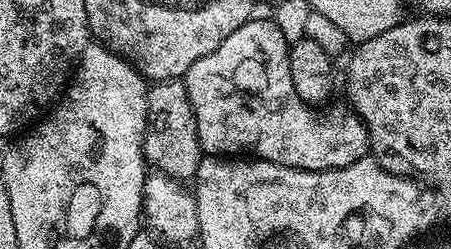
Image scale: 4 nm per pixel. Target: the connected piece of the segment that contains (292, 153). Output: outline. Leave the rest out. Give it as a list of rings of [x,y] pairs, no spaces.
[[[251,18],[244,26],[232,30],[232,34],[228,34],[228,38],[212,50],[212,54],[204,54],[204,58],[197,60],[186,71],[186,93],[192,114],[196,114],[196,130],[206,156],[267,160],[309,172],[352,166],[352,162],[367,157],[370,151],[368,130],[349,107],[327,107],[326,116],[317,116],[314,113],[317,111],[303,102],[300,94],[296,94],[296,86],[292,86],[292,73],[288,70],[289,53],[288,39],[272,21]]]

